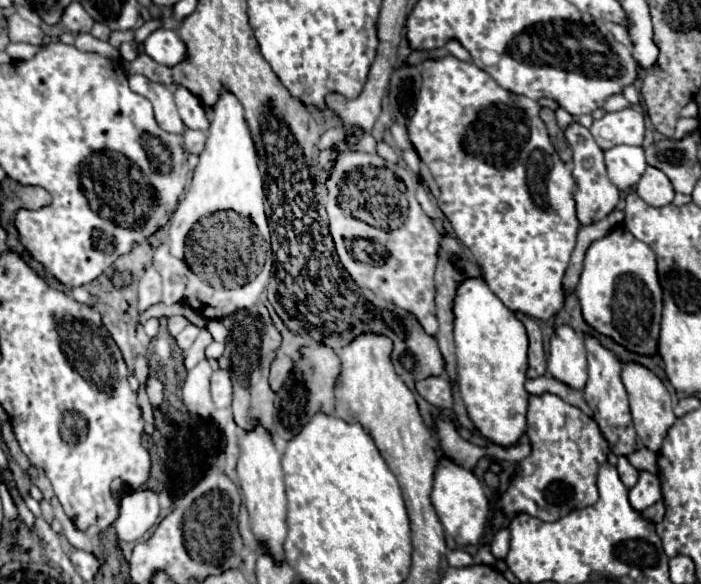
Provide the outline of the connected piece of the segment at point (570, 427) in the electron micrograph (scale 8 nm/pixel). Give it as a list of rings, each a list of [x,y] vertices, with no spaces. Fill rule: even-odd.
[[[546,392],[546,394],[540,394],[540,396],[530,396],[530,400],[528,400],[528,436],[530,436],[530,442],[532,442],[532,454],[520,462],[520,474],[512,478],[508,490],[504,492],[502,504],[504,504],[504,512],[506,512],[506,524],[494,536],[494,542],[492,542],[492,548],[490,548],[494,558],[506,558],[508,540],[510,540],[508,522],[518,512],[526,512],[534,518],[544,520],[544,522],[556,522],[558,518],[570,514],[572,510],[592,506],[598,500],[596,474],[598,474],[600,464],[606,460],[608,442],[604,440],[598,424],[592,418],[588,418],[584,412],[580,412],[580,408],[566,404],[564,400],[560,400],[554,394]]]

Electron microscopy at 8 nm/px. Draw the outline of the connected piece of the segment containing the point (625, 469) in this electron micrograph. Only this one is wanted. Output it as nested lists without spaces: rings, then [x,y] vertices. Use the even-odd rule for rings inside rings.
[[[618,458],[618,474],[620,474],[620,480],[624,482],[626,488],[632,488],[636,482],[638,482],[638,476],[640,472],[626,460],[626,458]]]

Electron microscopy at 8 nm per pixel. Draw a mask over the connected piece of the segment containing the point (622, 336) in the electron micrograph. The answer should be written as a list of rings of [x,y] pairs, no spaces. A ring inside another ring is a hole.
[[[620,226],[590,244],[576,296],[586,324],[598,334],[612,338],[628,352],[646,356],[656,354],[662,316],[662,288],[656,272],[656,254],[626,228]]]

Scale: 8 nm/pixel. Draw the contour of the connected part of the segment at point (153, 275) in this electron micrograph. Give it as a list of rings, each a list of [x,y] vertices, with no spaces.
[[[148,268],[146,274],[140,280],[140,288],[138,288],[138,314],[142,314],[144,310],[148,310],[150,306],[158,304],[162,296],[162,280],[160,274],[154,268]]]

